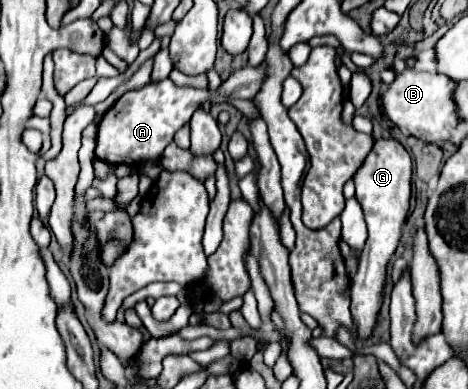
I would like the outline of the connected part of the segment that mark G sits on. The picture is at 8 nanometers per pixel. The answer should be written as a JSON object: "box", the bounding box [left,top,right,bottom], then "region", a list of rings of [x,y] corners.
{"box":[350,139,412,339],"region":[[[378,139],[368,153],[364,165],[358,169],[354,183],[356,183],[356,197],[364,209],[366,223],[368,223],[368,239],[360,255],[360,269],[356,277],[350,281],[352,289],[352,321],[358,331],[358,339],[370,339],[378,313],[382,307],[382,289],[386,283],[386,267],[390,257],[394,255],[398,241],[400,241],[400,229],[406,221],[410,197],[412,197],[412,157],[410,153],[396,141],[396,139]]]}

